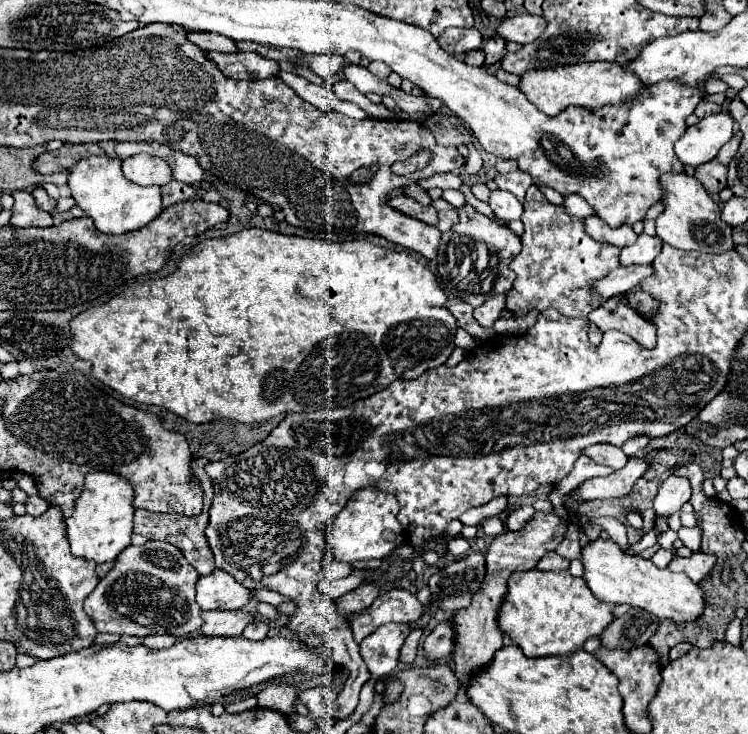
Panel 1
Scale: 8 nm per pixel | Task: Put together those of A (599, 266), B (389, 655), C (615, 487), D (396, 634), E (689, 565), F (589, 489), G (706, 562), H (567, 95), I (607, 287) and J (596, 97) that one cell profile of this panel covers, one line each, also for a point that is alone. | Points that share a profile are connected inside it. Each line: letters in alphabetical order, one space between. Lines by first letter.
A
B D
C F
E G
H J
I

